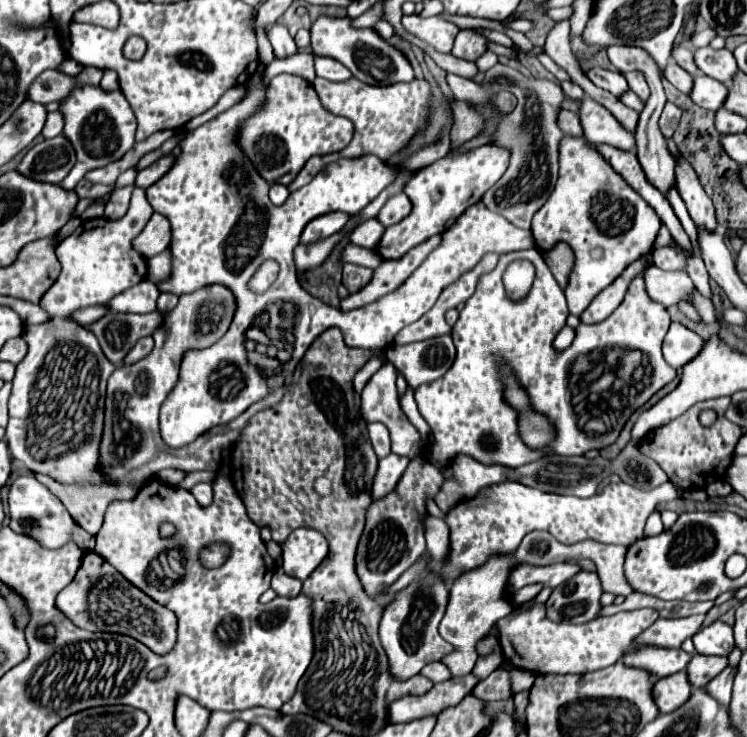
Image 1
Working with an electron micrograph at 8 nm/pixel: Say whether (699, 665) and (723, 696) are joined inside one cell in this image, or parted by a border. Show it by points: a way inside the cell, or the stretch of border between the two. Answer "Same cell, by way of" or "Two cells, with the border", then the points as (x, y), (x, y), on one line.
Two cells, with the border (705, 688), (709, 681), (712, 681), (728, 666)

